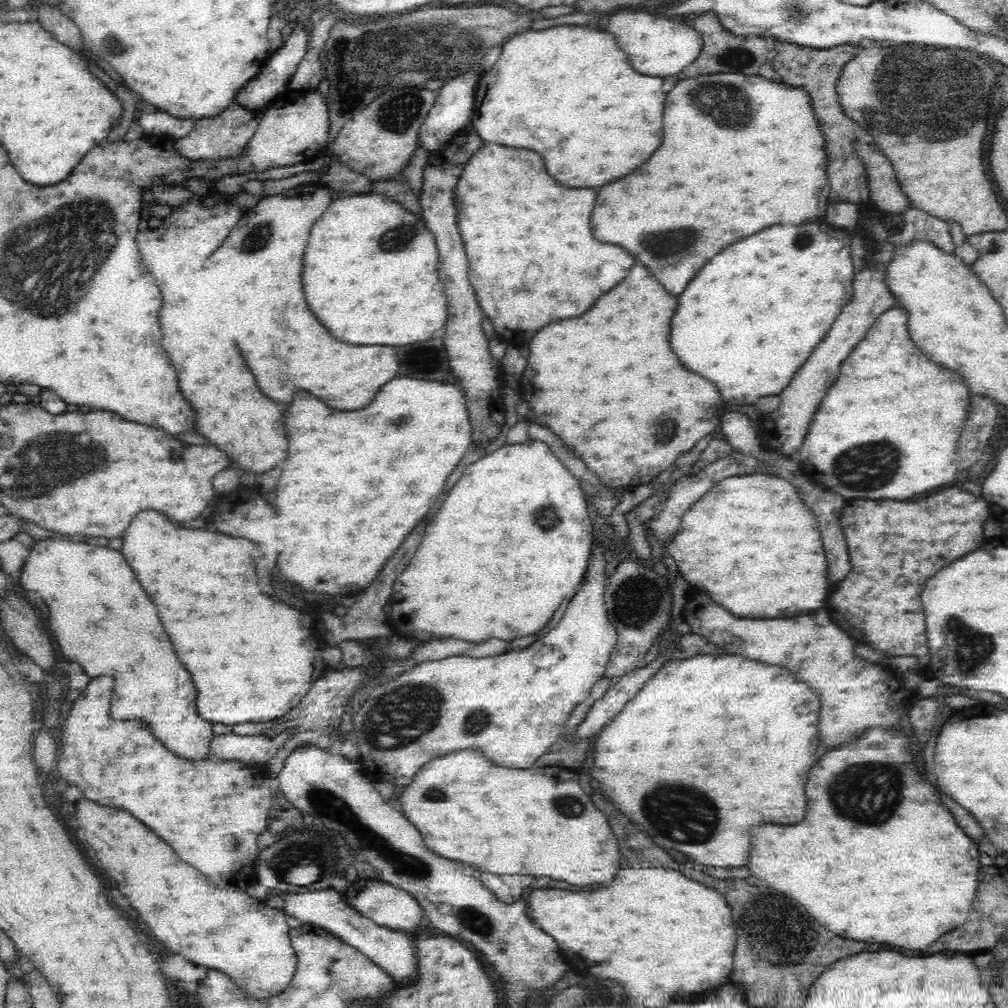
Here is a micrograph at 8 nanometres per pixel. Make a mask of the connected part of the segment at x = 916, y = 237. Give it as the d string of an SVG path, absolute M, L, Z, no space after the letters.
M907 203L907 210L902 213L904 229L892 236L892 242L898 244L913 244L917 241L928 241L940 250L952 253L955 246L951 239L951 226L942 219L930 216L927 212Z

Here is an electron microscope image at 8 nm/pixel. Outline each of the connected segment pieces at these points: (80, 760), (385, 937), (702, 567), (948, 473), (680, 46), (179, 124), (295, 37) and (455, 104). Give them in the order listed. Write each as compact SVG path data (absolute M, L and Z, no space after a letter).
M98 676L98 678L92 678L90 684L86 686L84 694L80 694L80 698L74 702L74 708L70 712L70 718L66 720L64 728L62 728L62 746L60 746L60 760L58 760L58 772L60 772L60 778L64 778L66 782L70 782L72 786L78 786L78 788L84 788L84 798L100 804L100 806L114 806L114 808L124 808L128 810L134 818L138 818L144 826L148 826L150 830L154 830L154 834L158 834L168 846L172 846L172 850L184 860L188 862L190 866L198 868L208 880L212 886L218 886L224 890L238 890L246 891L250 886L258 883L258 877L256 876L254 860L258 856L258 848L256 848L256 842L258 842L258 834L264 832L264 828L268 826L268 811L272 804L272 796L275 787L275 783L266 778L266 768L262 768L259 765L240 765L238 761L229 760L228 762L210 762L210 760L202 760L202 762L186 762L186 760L180 760L176 756L172 756L158 740L154 740L152 732L148 730L146 732L146 726L142 722L114 722L110 718L110 696L112 696L112 678L110 676Z
M326 889L318 892L304 891L296 894L278 895L285 902L284 911L292 913L302 923L310 923L324 928L346 944L357 948L370 960L373 960L374 964L388 973L399 985L409 985L419 979L421 974L418 972L419 966L413 948L414 944L406 936L406 933L378 926L344 902L340 892Z
M755 472L751 475L728 477L717 482L700 502L696 502L690 510L686 511L678 532L666 548L666 555L674 560L682 574L682 579L688 585L700 592L706 592L712 602L720 604L724 610L728 610L736 618L796 618L798 614L806 614L808 610L825 607L824 604L826 604L826 556L824 556L818 524L814 520L814 514L806 508L806 504L796 494L794 486L776 475Z
M893 306L878 317L874 326L868 330L866 338L852 350L852 354L846 358L846 362L842 362L838 380L834 382L834 386L828 390L826 398L822 400L822 404L818 408L818 414L814 414L808 432L805 434L804 442L793 458L795 462L800 464L804 474L812 476L814 482L820 482L828 490L844 497L846 501L852 500L852 498L866 498L866 500L884 500L884 498L890 498L892 501L904 501L906 498L916 496L916 494L924 494L924 492L934 490L938 486L942 487L944 484L952 482L954 476L956 476L956 466L950 464L950 456L956 454L956 440L958 440L958 436L960 436L960 432L964 428L964 422L966 422L966 414L968 414L968 390L964 386L964 380L956 372L934 364L932 360L928 360L910 342L910 336L906 332L906 322L906 310L902 307Z
M620 12L610 18L608 32L614 34L620 50L626 52L630 66L646 76L674 76L695 62L703 47L701 34L694 28L670 22L666 18L654 18L644 12Z
M156 110L154 113L141 111L138 117L139 124L144 128L145 134L156 136L172 136L178 140L192 130L194 121L179 119L168 113Z
M299 21L296 23L296 27L292 30L288 39L283 42L283 45L275 52L272 52L266 62L263 62L257 76L238 92L235 102L248 110L261 112L270 102L286 92L292 74L296 72L296 66L300 64L300 60L307 52L308 34L304 31L304 25Z
M470 70L462 76L453 78L438 90L438 98L418 134L417 145L420 145L426 151L426 156L432 153L437 154L439 150L445 149L460 130L470 124L472 108L474 106L474 94L476 94L476 84L479 76Z

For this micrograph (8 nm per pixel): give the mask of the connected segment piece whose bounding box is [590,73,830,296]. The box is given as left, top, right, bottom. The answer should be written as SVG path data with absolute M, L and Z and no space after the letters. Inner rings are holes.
M720 73L686 78L680 80L666 96L664 138L660 148L632 174L600 188L590 220L592 234L600 242L626 248L630 256L636 256L636 260L640 260L650 274L654 274L668 294L678 296L694 278L694 272L698 272L714 254L732 242L774 224L800 226L800 222L810 224L824 218L826 206L830 206L826 166L824 135L818 129L810 107L810 97L806 96L804 89L776 83L760 75ZM746 86L748 90L754 90L756 96L762 94L762 100L754 100L754 96L740 96L738 88ZM772 108L774 112L782 110L788 116L772 116Z

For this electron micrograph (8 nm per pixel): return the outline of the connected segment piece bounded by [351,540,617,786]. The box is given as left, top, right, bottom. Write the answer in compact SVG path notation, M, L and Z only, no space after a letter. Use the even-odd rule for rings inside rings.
M596 540L593 546L593 551L589 560L588 568L586 569L586 582L582 584L582 588L572 596L572 602L568 604L568 610L564 612L564 618L558 622L558 626L554 627L554 630L550 630L546 636L542 636L540 640L536 640L534 644L524 648L524 650L518 650L518 652L508 652L508 654L502 654L502 656L488 656L488 658L464 658L464 656L450 656L450 658L444 658L444 660L427 660L420 662L420 664L414 665L410 670L400 672L396 675L396 678L391 678L390 681L382 683L380 686L376 686L374 690L372 688L366 688L360 696L360 702L364 700L364 704L359 706L358 712L355 712L354 718L351 718L351 728L354 731L354 736L358 741L359 754L362 754L362 766L366 770L370 770L370 774L374 774L374 778L382 780L382 782L392 782L396 786L406 786L412 782L414 774L430 760L434 758L440 758L440 756L446 756L450 754L450 750L464 750L464 748L478 748L482 750L484 758L490 758L492 762L496 762L498 766L506 766L506 768L530 768L542 754L548 752L548 748L560 738L562 734L562 728L568 720L568 716L572 714L572 710L584 702L589 697L592 688L596 682L605 678L606 667L610 662L610 657L614 647L617 643L617 632L614 625L608 618L608 613L605 607L603 599L605 591L605 549ZM476 716L478 720L486 720L486 726L478 732L474 730L474 722L476 722Z

